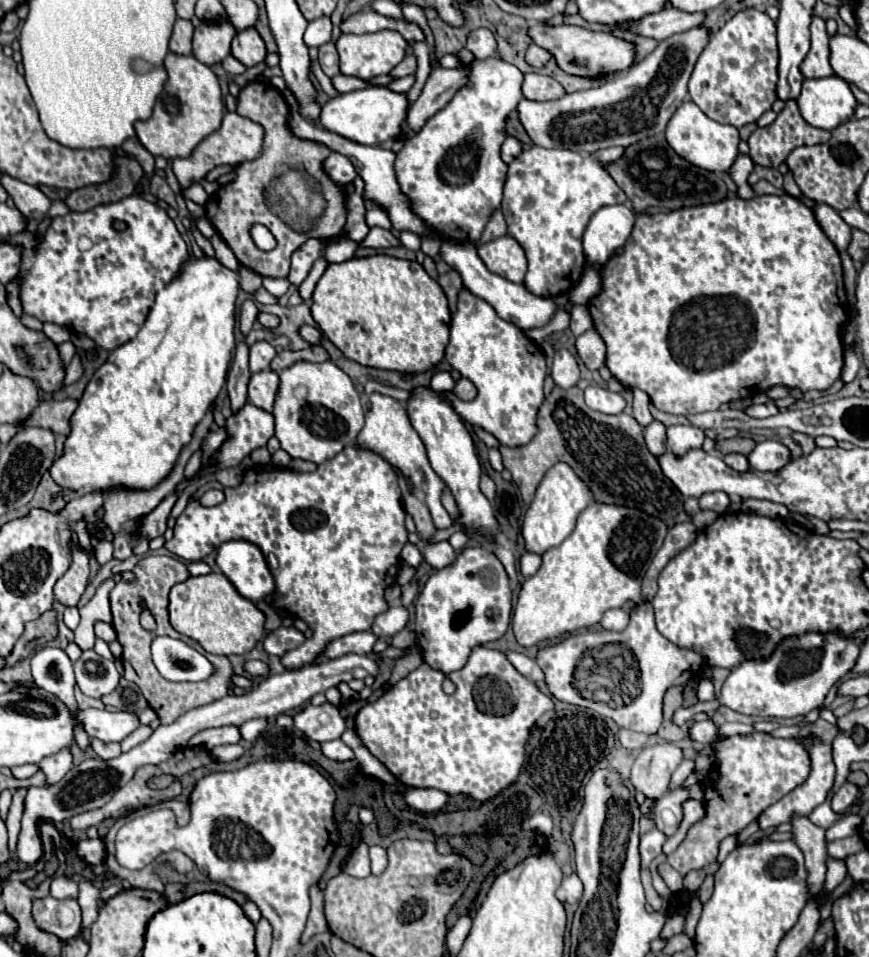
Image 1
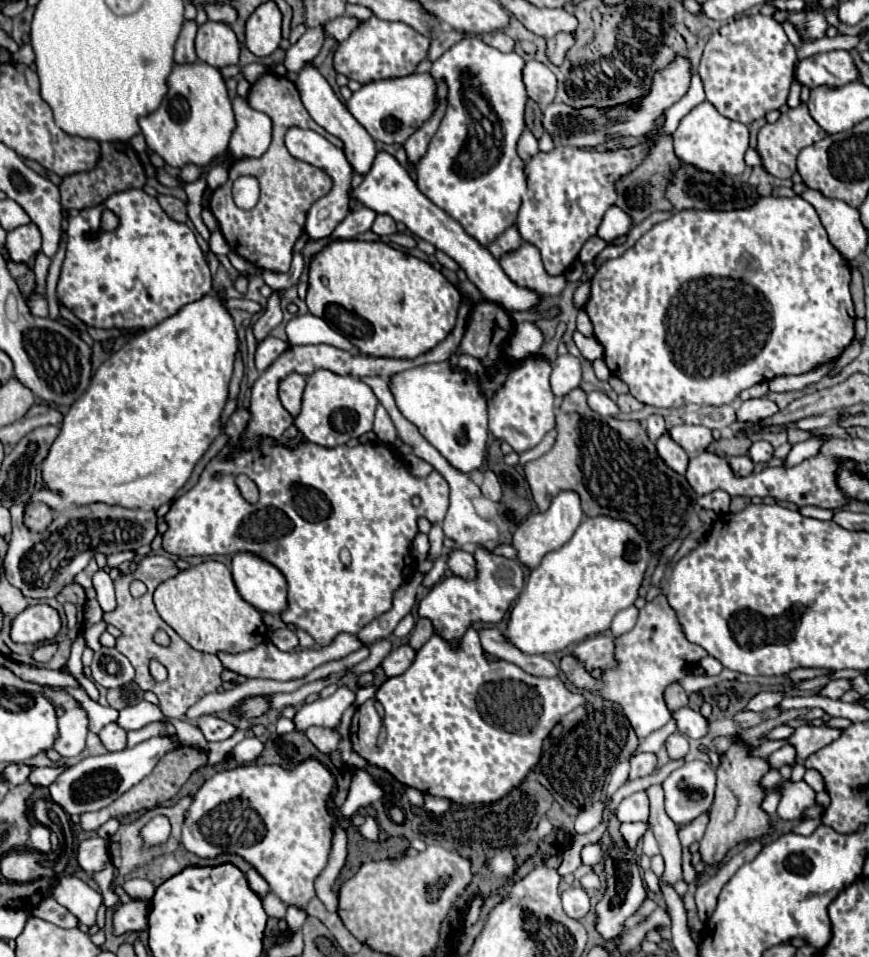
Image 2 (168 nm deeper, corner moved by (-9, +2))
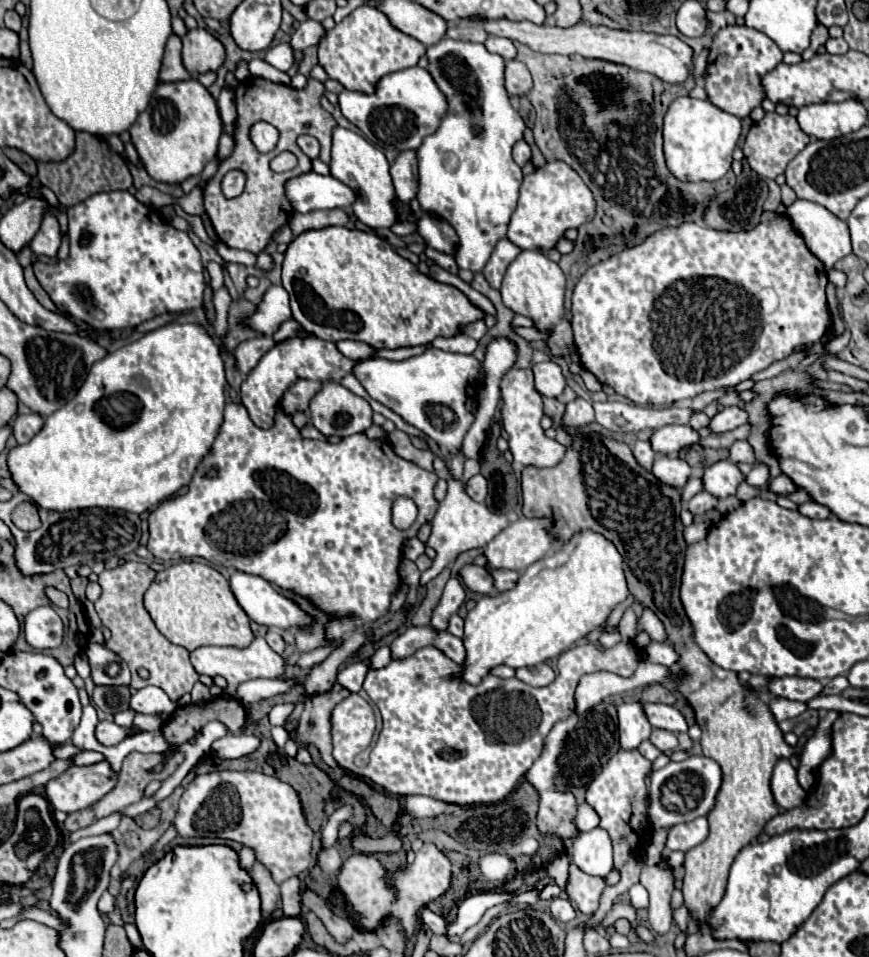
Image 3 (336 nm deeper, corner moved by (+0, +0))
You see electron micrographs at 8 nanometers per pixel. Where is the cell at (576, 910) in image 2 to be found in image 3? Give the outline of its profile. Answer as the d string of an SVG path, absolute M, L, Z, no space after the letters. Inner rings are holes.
M553 898L551 900L551 914L559 922L571 922L575 920L575 908L567 898Z

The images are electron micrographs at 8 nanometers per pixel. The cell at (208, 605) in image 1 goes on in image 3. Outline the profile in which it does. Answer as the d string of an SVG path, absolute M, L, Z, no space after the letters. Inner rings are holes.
M179 562L159 572L145 592L145 608L165 638L189 652L201 646L247 648L253 640L249 618L237 604L229 582L209 564Z

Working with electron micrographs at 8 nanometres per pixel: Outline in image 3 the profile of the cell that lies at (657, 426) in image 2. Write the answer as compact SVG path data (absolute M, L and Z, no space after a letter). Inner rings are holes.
M637 440L635 446L633 446L633 454L635 454L637 462L639 462L643 468L647 468L647 470L651 468L653 458L655 458L655 452L653 452L649 440Z

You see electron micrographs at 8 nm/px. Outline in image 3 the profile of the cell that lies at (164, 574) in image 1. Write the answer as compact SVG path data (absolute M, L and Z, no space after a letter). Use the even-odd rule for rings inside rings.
M125 562L123 566L117 566L113 570L103 570L99 574L99 584L103 588L101 598L95 602L95 610L103 622L111 630L111 638L105 642L105 646L121 656L129 670L131 670L131 684L129 688L141 690L145 686L157 686L161 688L173 702L183 698L193 690L193 686L199 682L199 674L193 668L189 660L189 652L181 646L171 644L155 626L149 612L143 608L143 594L149 588L149 584L155 578L155 570L151 570L145 562ZM139 668L149 670L149 680L141 680L137 676Z

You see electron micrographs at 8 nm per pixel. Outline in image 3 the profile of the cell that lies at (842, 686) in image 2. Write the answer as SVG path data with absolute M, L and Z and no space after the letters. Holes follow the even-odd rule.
M783 676L783 678L771 678L771 684L767 686L771 694L795 702L807 702L823 692L823 684L819 680L811 678L797 678L797 676Z

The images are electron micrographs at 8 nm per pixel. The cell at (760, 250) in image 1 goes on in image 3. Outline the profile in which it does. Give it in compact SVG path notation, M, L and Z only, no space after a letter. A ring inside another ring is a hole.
M763 212L761 220L751 230L725 232L707 228L697 222L683 222L679 226L667 226L649 234L641 244L625 248L619 254L613 254L605 262L591 266L577 282L573 290L573 308L571 308L571 328L575 334L575 346L581 356L581 366L597 376L601 384L609 384L617 394L633 400L639 406L665 406L675 400L695 398L703 392L711 392L725 386L737 386L743 380L749 380L755 372L769 368L773 362L779 362L797 348L809 350L815 346L831 328L831 312L827 306L825 288L829 284L823 262L807 248L803 236L795 230L789 216L779 212Z

